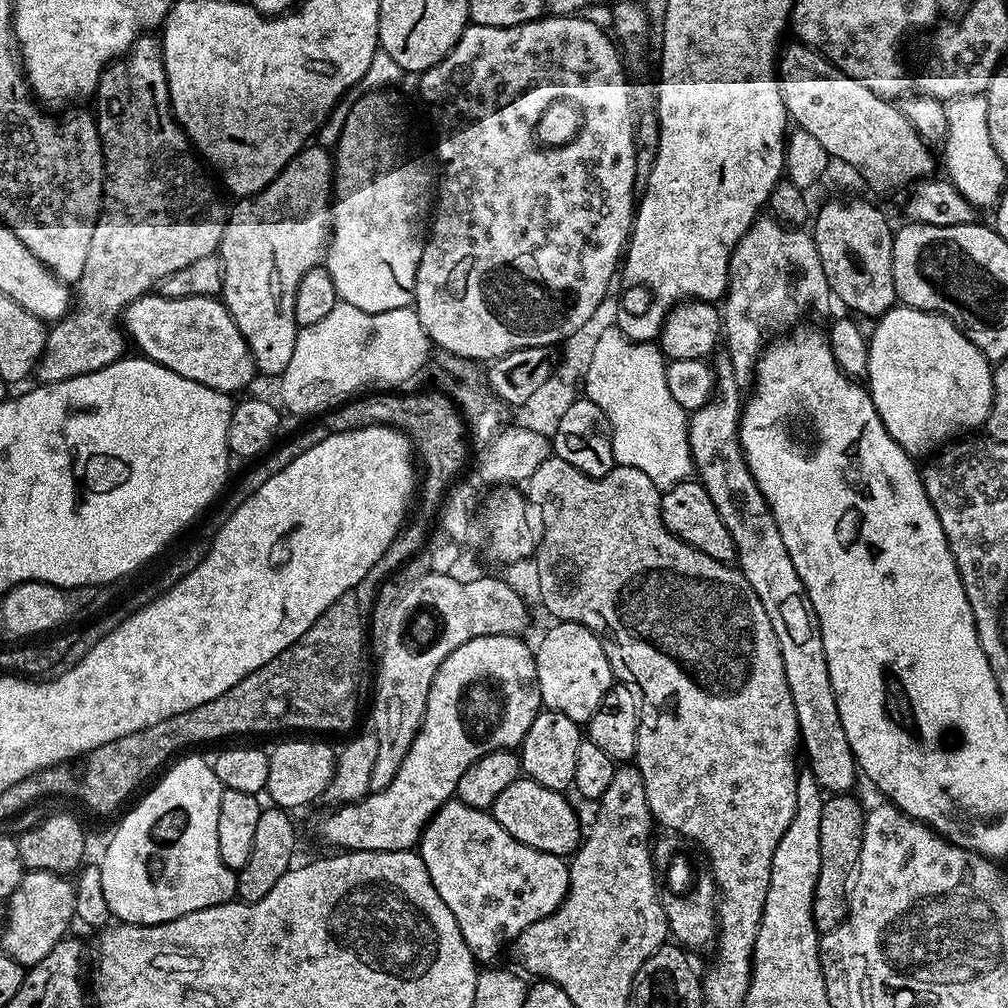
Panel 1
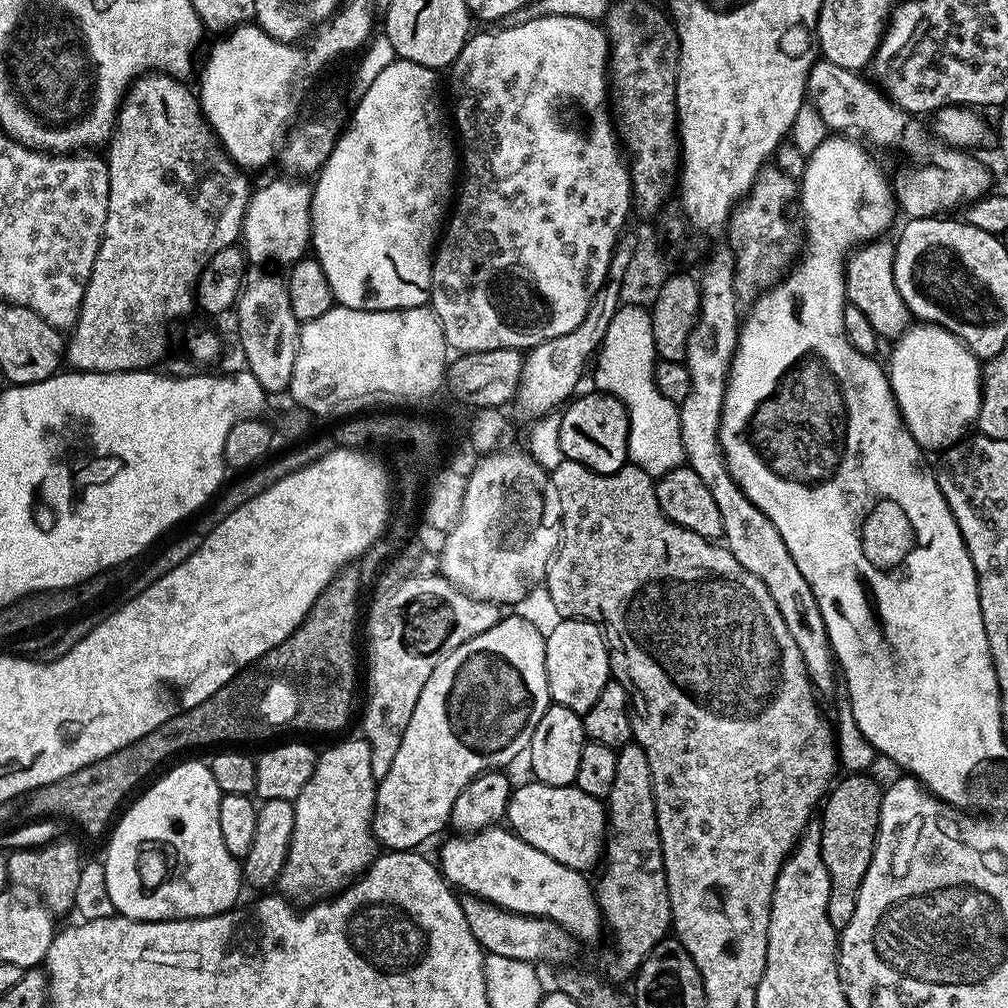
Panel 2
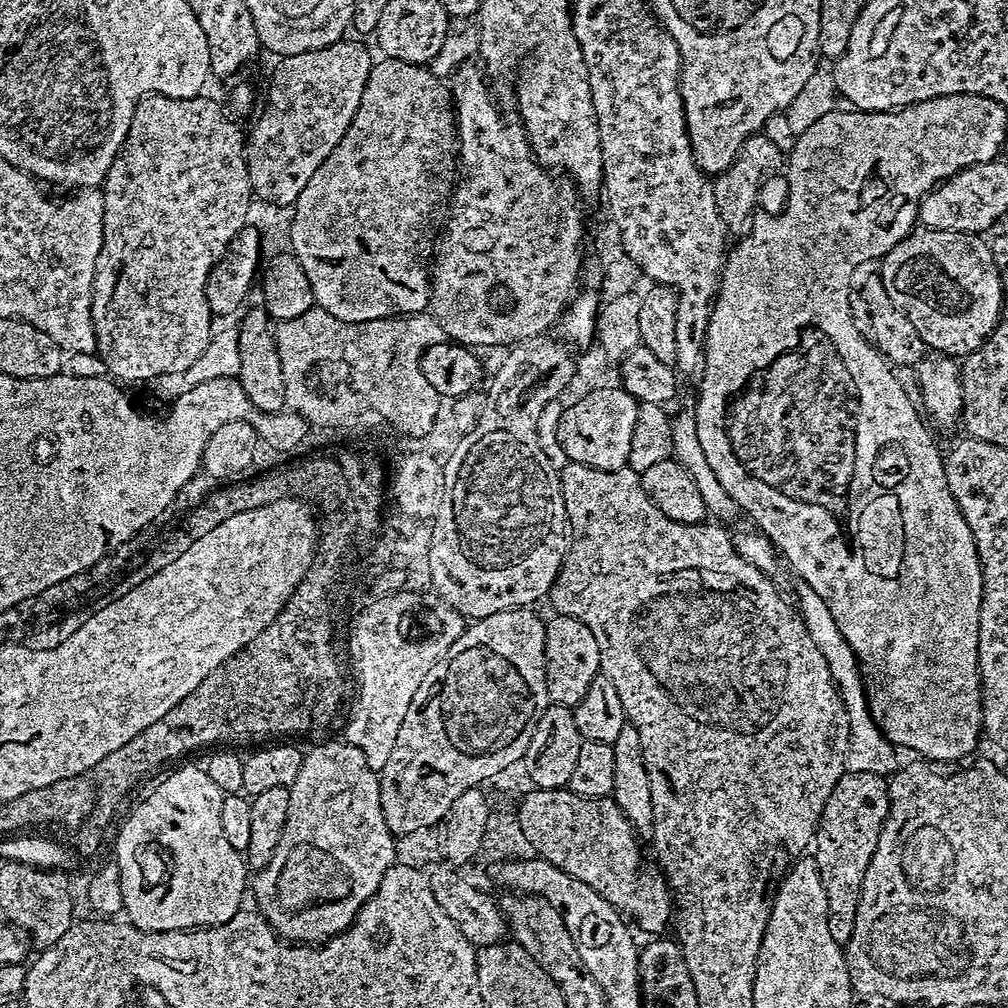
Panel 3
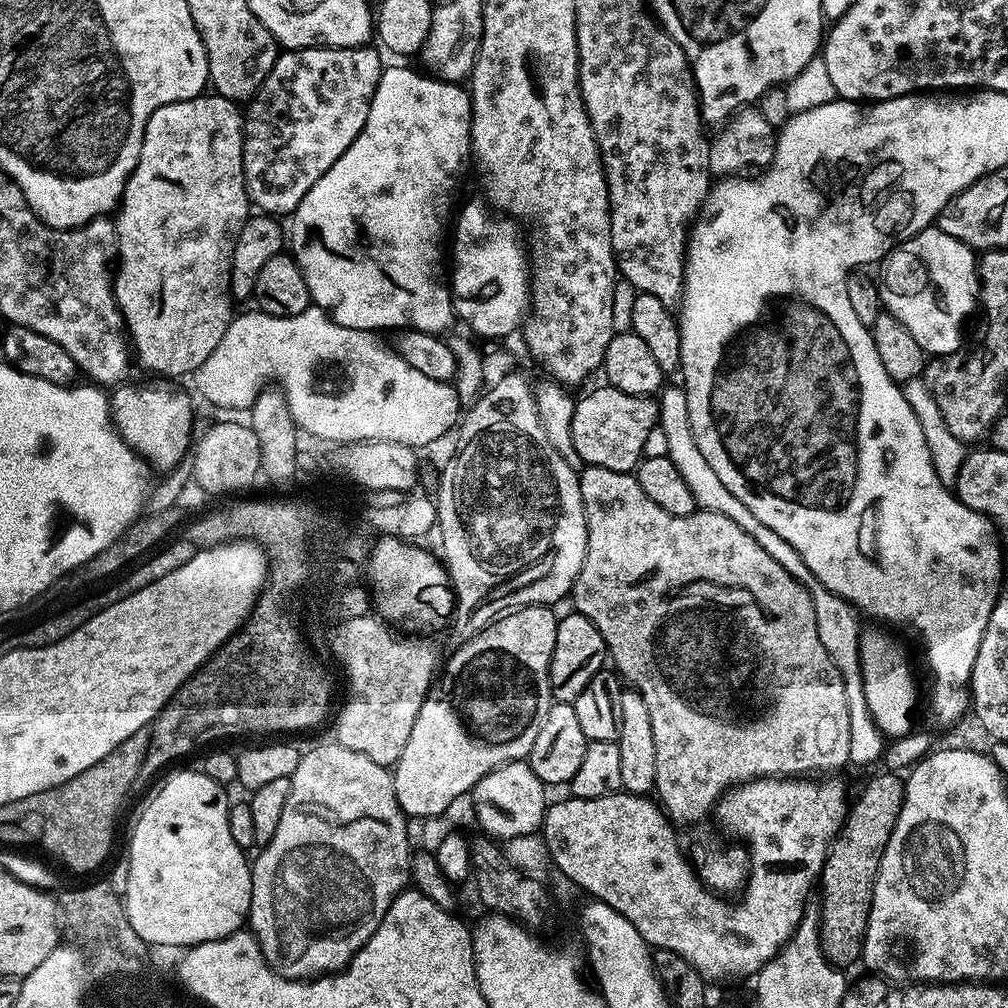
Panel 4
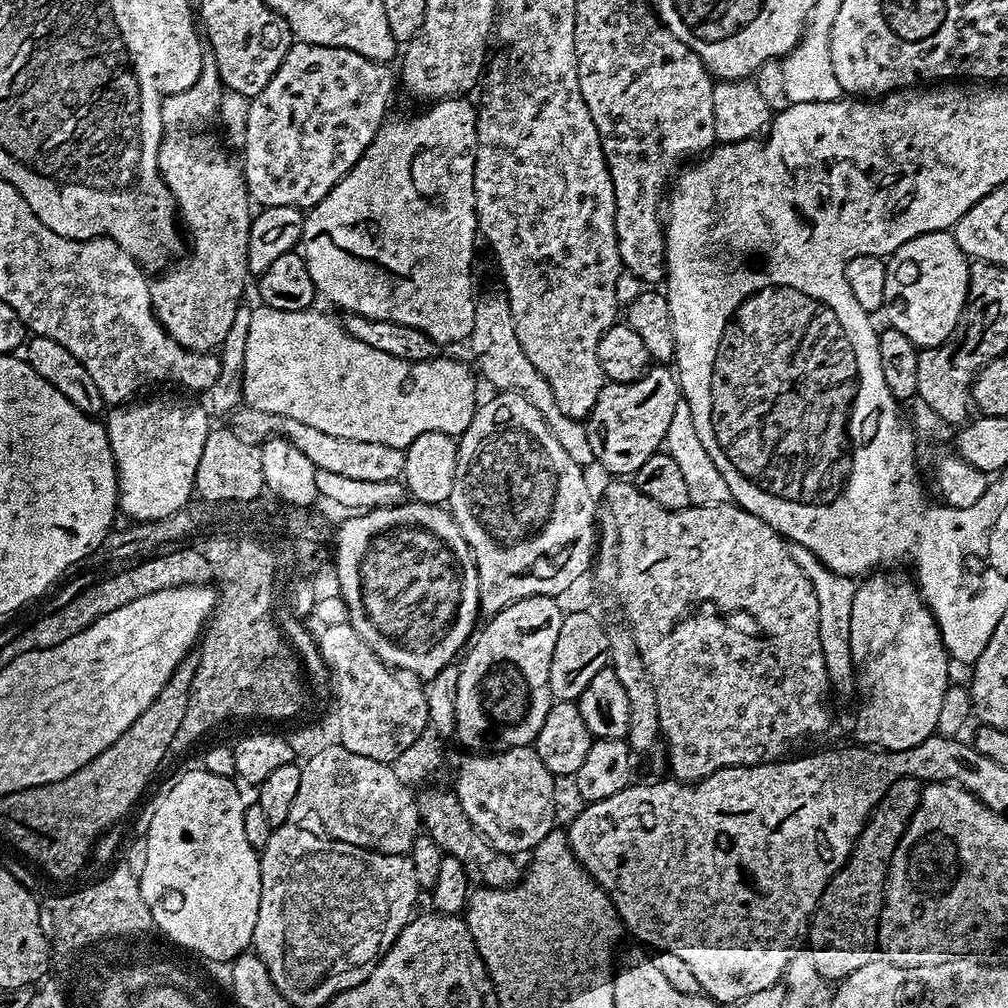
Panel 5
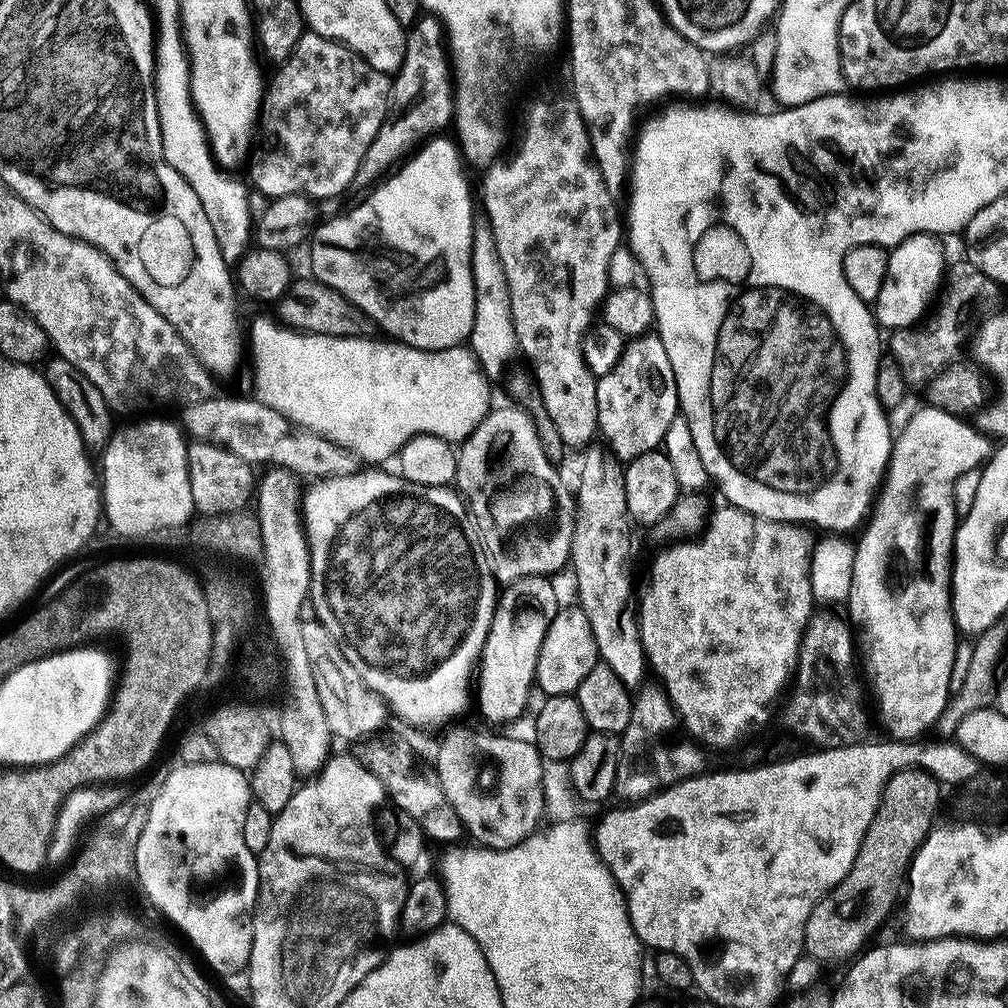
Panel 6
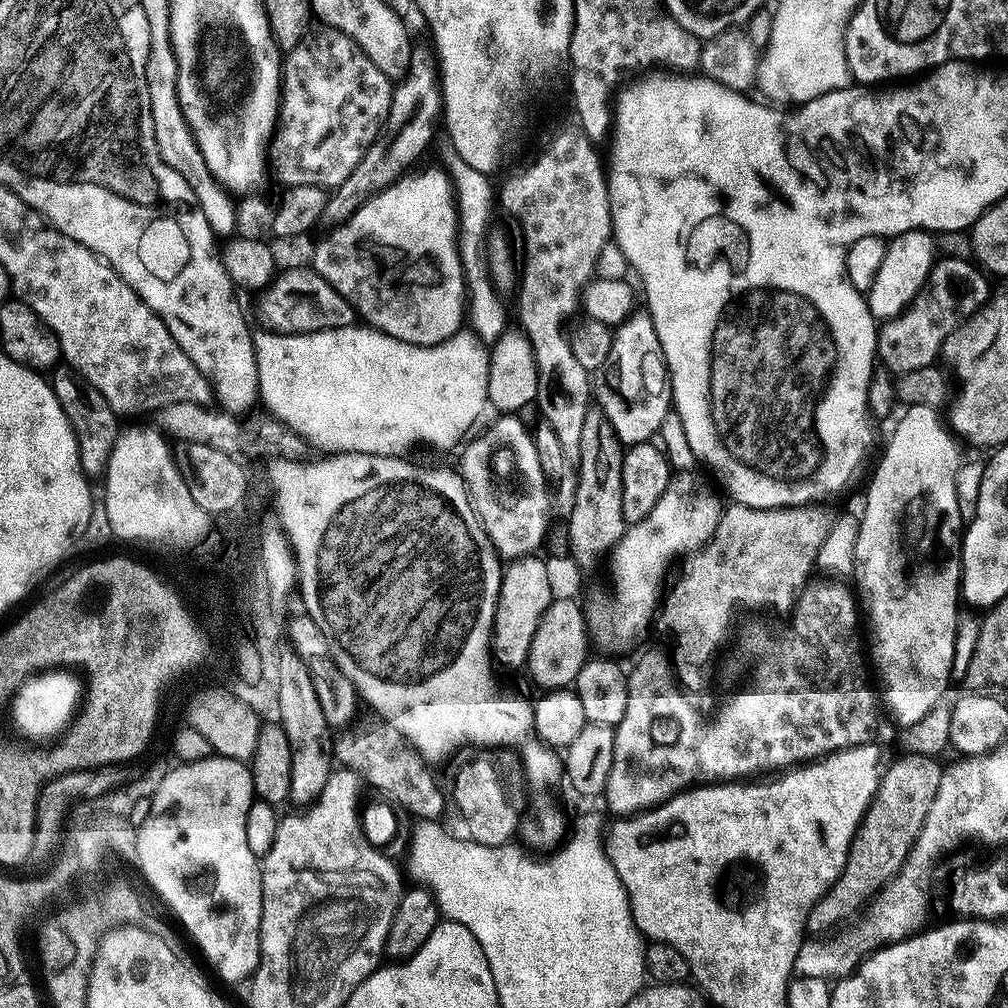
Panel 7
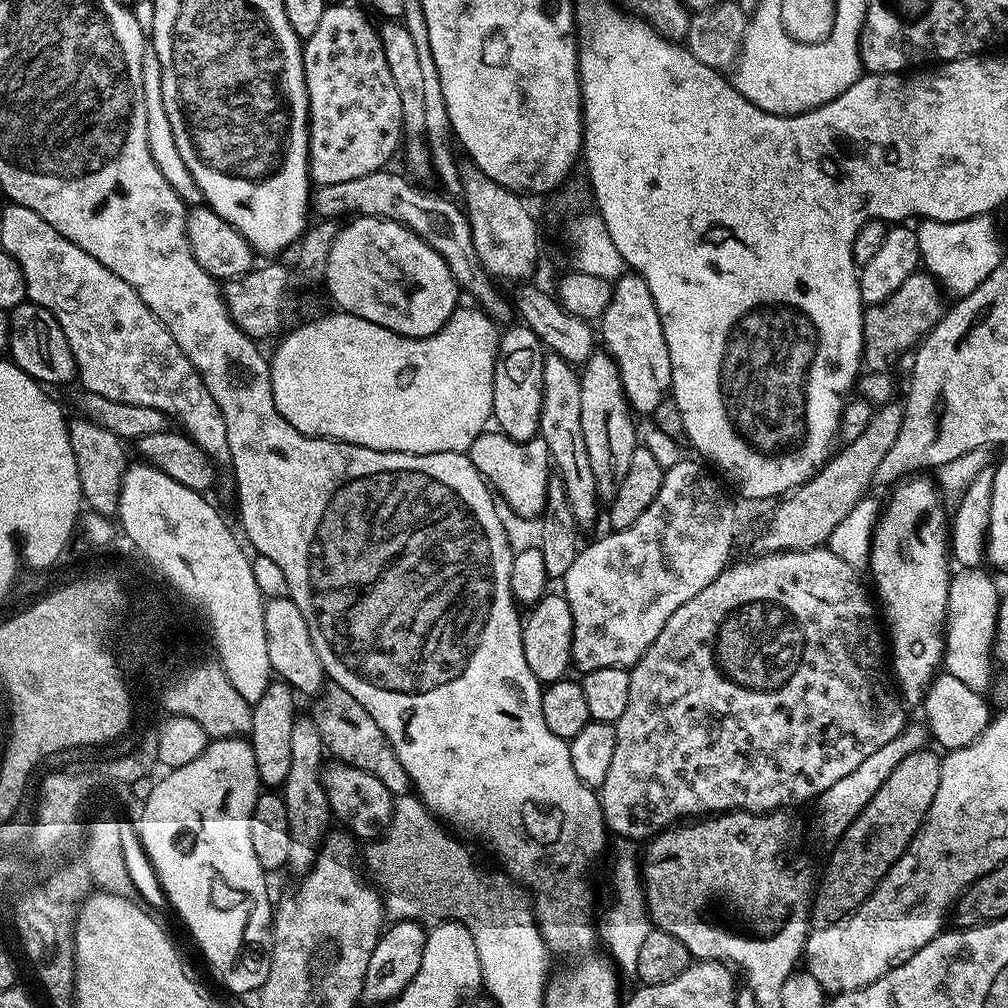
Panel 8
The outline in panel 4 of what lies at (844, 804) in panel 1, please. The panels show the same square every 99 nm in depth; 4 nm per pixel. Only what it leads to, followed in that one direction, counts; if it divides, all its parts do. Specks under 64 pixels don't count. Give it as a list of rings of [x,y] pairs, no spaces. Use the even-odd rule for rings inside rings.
[[[880,770],[861,790],[860,797],[851,801],[848,816],[828,849],[818,881],[820,945],[824,957],[841,970],[847,969],[847,964],[860,960],[860,945],[864,942],[870,914],[872,887],[903,801],[904,780],[895,771]]]

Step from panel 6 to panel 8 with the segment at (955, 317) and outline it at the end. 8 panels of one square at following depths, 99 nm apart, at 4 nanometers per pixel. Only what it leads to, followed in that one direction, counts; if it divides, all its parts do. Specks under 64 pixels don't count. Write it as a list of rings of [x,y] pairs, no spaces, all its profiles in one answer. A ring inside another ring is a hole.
[[[917,270],[913,276],[906,278],[906,282],[902,282],[902,286],[898,286],[898,290],[894,290],[894,294],[890,294],[890,298],[883,300],[881,304],[873,304],[865,311],[864,314],[864,354],[863,363],[867,365],[871,371],[887,372],[893,366],[899,356],[904,356],[913,351],[920,342],[927,336],[928,332],[939,323],[940,318],[946,311],[946,303],[944,304],[945,289],[939,280],[927,270]]]

